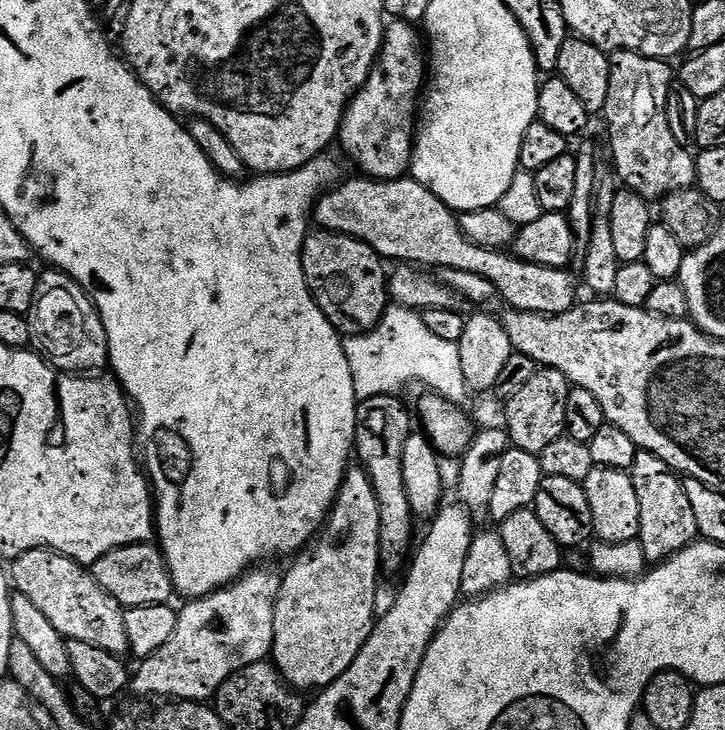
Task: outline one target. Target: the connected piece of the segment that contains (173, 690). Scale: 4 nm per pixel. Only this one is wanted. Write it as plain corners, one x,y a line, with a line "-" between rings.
260,566
245,572
239,580
218,592
189,599
185,603
188,605
179,609
170,642
139,663
141,666
130,682
131,692
138,696
165,696
163,699
168,702
208,702
215,697
226,678
259,660
268,660
274,642
274,602
278,598
281,579
281,573
276,573
272,566

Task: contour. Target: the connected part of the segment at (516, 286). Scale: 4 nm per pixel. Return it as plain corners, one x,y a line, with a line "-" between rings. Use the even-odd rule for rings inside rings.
359,178
360,180
345,179
336,185
332,191
325,193
316,201
314,220
326,232
337,232
343,236
353,236
355,240
365,240
376,251
377,256
385,261
400,259
412,266
429,264
432,270
466,270
468,274
482,274
482,278
490,278
494,282
497,297
508,303
509,309
518,312
537,312
542,316
557,316
568,312
577,303
576,284
572,281
571,271
563,268
547,268
534,266
516,256
501,250
485,250
470,238
464,236
460,229
457,213
448,208
426,186
418,181
405,178
403,180
374,180

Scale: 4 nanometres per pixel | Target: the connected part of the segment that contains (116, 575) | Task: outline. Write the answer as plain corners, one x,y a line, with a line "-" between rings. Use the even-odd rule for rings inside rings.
155,543
131,544
118,550
110,550
110,554
102,554
98,562
90,566
92,577
110,594
120,607
127,610
138,606
158,606
169,603
174,596
172,575
164,560
164,553

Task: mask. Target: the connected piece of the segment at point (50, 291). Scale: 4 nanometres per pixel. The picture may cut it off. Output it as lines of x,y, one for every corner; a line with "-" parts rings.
48,270
39,277
36,301
32,304
30,323
35,347
57,372
65,374
100,374
109,367
108,339
102,318
92,305
88,292
66,273

